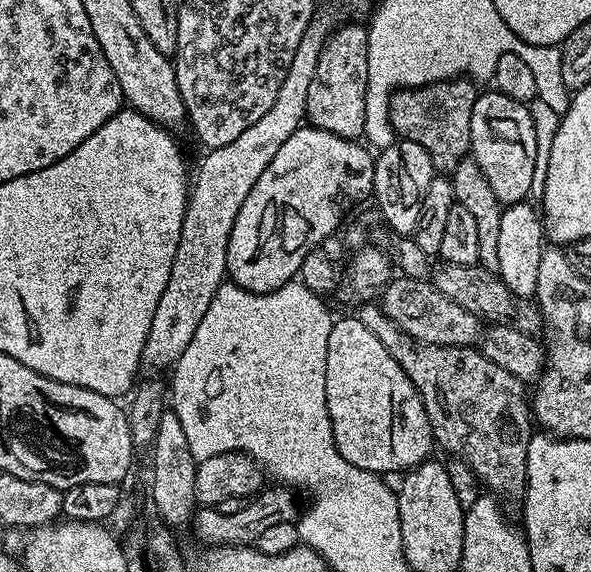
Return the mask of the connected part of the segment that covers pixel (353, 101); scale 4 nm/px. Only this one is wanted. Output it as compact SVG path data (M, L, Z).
M342 25L331 32L318 56L316 71L308 83L306 121L333 135L358 139L366 131L366 88L368 87L367 26Z

